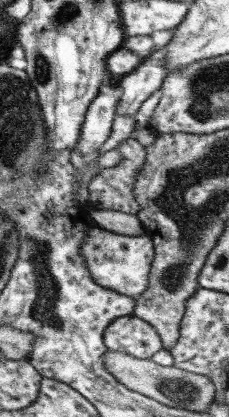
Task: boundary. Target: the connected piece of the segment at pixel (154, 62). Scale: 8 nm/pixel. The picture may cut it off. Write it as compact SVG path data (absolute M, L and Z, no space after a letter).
M164 47L153 51L141 59L143 65L123 78L120 84L123 93L116 114L136 114L151 94L161 91L163 80L168 74L164 67L165 53Z

